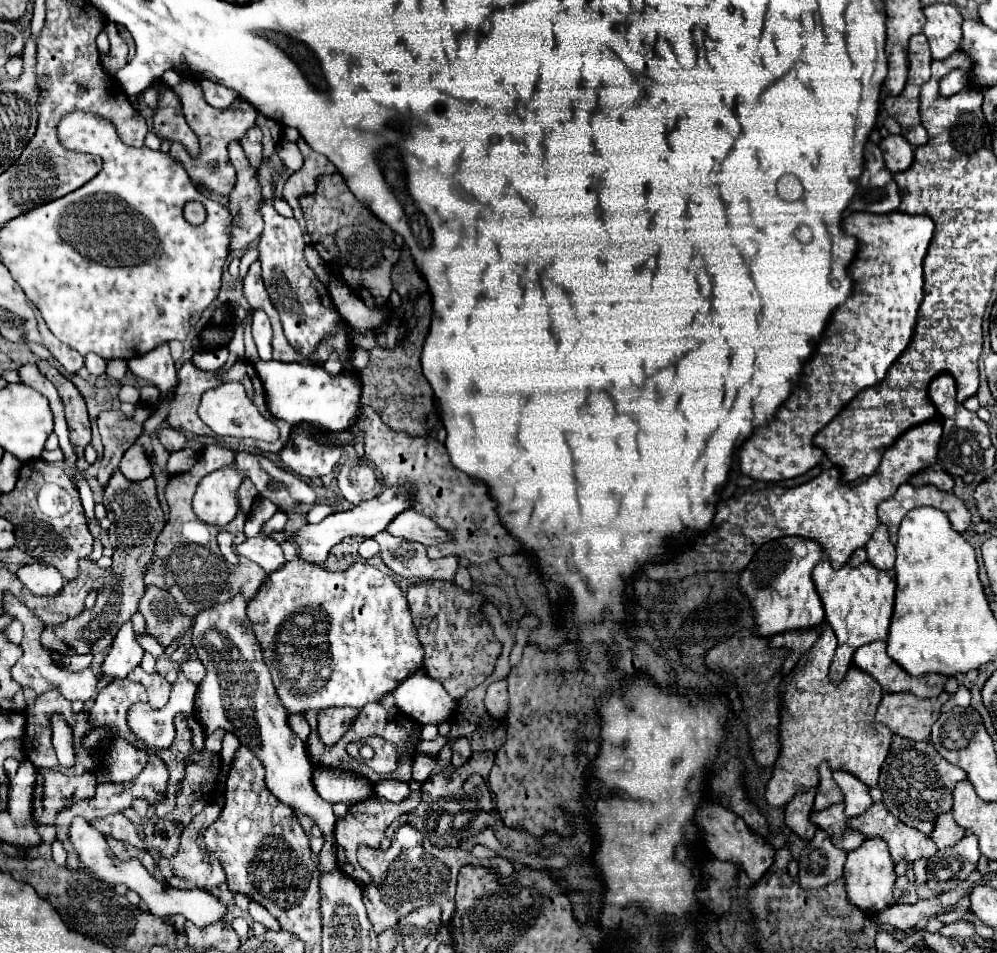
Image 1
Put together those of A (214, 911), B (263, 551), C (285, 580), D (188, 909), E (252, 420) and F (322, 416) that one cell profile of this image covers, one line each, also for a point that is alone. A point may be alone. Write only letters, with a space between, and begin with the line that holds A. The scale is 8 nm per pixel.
A D
B
C
E
F

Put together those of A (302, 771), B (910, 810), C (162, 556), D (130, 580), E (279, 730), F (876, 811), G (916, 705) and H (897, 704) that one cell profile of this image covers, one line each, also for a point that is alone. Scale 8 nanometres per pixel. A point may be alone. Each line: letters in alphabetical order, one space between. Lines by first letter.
A E
B
C
D
F
G H

